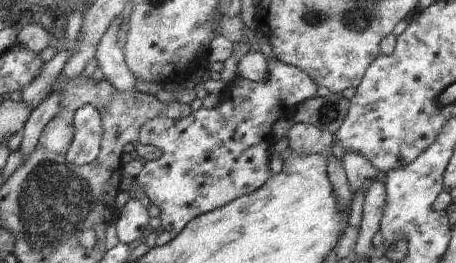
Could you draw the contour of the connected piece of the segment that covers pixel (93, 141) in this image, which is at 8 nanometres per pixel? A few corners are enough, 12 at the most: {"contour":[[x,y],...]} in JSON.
{"contour":[[90,104],[76,110],[67,163],[98,158],[104,132]]}

